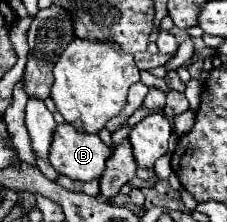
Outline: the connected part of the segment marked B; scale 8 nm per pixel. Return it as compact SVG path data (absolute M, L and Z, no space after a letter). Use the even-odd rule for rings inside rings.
M65 123L57 127L49 161L59 175L75 181L93 181L103 175L109 155L111 147L107 147L99 135L77 131Z

